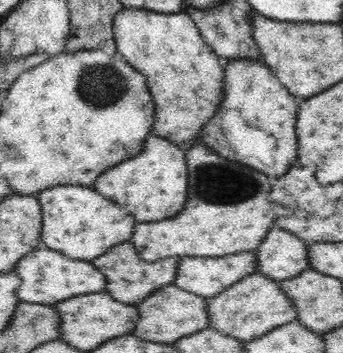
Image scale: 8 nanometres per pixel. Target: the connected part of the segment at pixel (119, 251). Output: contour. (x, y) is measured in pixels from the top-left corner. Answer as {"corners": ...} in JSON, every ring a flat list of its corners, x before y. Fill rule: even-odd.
{"corners":[[123,242,112,246,105,254,100,254,97,258,90,260,97,270,104,274,106,278,106,287,104,292,110,294,113,298,134,305,141,302,148,294,151,294,158,288,171,285,176,277,176,266,180,257,162,258,155,262,143,260,131,246,131,242]]}

